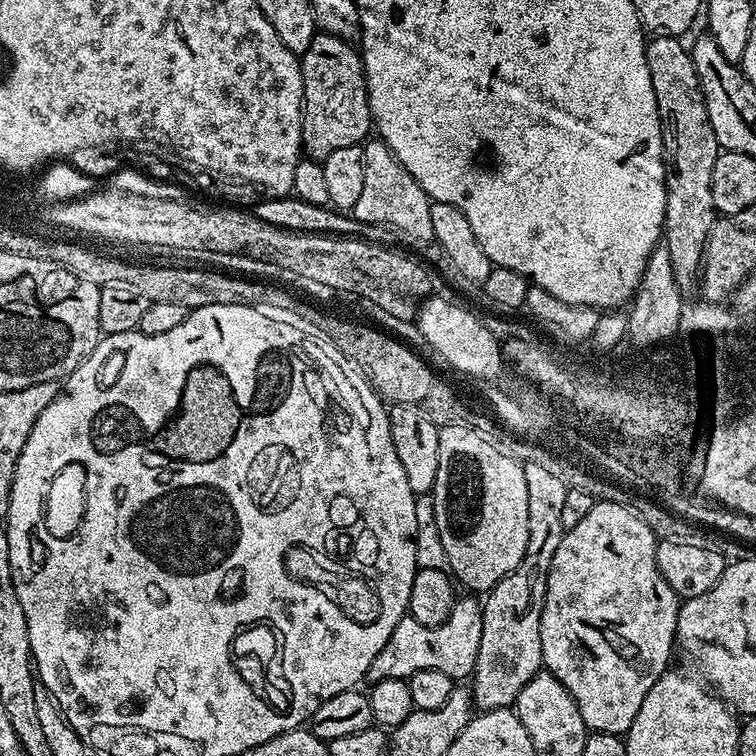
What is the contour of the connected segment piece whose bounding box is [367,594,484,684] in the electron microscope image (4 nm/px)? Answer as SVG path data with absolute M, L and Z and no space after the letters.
M464 594L457 599L456 605L450 610L450 618L446 618L446 622L442 622L442 626L434 626L433 628L422 626L422 622L418 622L414 617L406 614L398 622L398 626L394 626L394 634L390 634L386 646L382 646L382 650L378 650L374 662L370 662L367 679L372 684L382 682L386 678L407 680L418 670L442 670L442 674L450 674L453 681L456 682L463 681L460 680L463 676L464 679L471 677L472 671L476 668L478 646L482 642L483 614L481 601L472 594Z

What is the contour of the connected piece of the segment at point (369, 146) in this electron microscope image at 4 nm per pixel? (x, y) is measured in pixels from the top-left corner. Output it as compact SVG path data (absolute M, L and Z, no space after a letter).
M372 138L363 145L364 177L362 194L350 209L356 224L384 224L399 232L405 241L429 244L434 241L434 226L430 223L433 201L414 182L414 178L396 161L396 155L384 145L383 140Z

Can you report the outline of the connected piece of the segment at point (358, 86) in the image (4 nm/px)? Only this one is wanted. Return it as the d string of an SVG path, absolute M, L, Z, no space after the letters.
M317 31L316 37L299 57L299 61L304 87L304 121L300 135L303 155L307 159L322 162L330 154L334 154L334 150L342 150L346 146L355 144L363 145L369 139L374 125L368 101L368 87L364 77L364 63L357 45L329 32Z

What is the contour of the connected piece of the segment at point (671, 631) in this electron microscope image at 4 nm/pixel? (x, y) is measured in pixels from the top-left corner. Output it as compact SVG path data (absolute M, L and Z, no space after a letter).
M602 501L593 503L590 514L586 514L586 518L582 518L582 522L578 522L578 526L565 531L562 542L558 542L558 550L554 550L554 558L550 562L548 571L544 609L540 619L544 668L551 672L554 678L558 678L558 682L562 682L562 686L566 686L566 690L570 690L570 694L578 706L578 714L582 714L582 722L593 732L605 732L618 737L627 734L634 722L634 717L638 714L638 709L642 707L642 702L646 699L646 694L650 694L650 686L654 686L654 682L658 682L658 678L669 671L668 659L671 658L672 648L674 652L676 644L676 627L682 600L672 589L670 582L666 582L666 578L662 578L662 574L658 570L657 543L650 526L627 503L615 504L612 501Z

